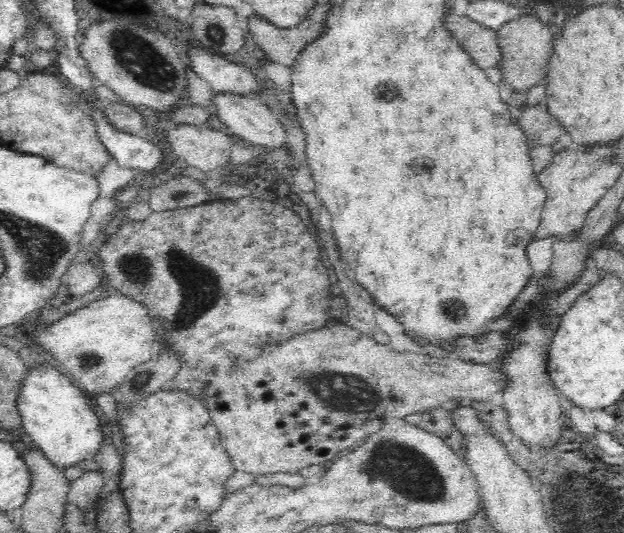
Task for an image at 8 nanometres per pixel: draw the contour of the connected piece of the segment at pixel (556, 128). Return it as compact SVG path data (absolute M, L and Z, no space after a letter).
M536 103L521 106L522 113L517 118L517 124L527 138L530 147L536 145L551 145L566 132L559 119L552 117L547 103Z

